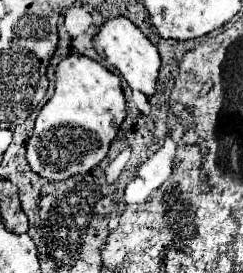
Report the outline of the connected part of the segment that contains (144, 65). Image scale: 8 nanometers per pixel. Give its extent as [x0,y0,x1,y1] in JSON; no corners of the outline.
[92,16,160,96]

